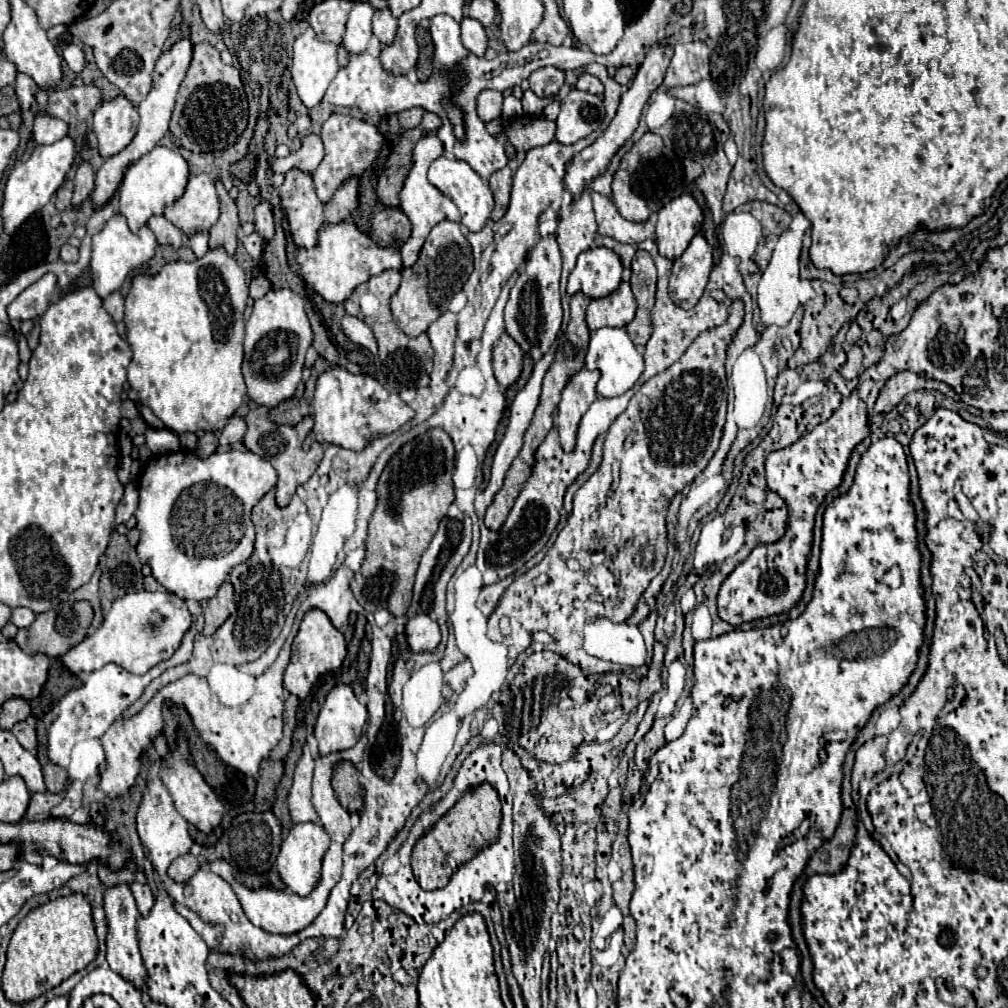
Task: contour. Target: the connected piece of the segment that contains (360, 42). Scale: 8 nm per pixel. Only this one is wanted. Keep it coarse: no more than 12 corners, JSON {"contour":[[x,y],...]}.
{"contour":[[354,3],[342,45],[350,55],[362,55],[372,39],[368,3]]}

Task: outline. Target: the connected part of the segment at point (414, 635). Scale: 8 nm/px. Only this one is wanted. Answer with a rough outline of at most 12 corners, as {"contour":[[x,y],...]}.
{"contour":[[428,615],[406,623],[406,637],[414,653],[434,653],[440,627]]}

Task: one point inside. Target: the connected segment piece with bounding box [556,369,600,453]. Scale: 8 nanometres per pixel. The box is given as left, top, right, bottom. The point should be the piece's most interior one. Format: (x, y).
(579, 394)

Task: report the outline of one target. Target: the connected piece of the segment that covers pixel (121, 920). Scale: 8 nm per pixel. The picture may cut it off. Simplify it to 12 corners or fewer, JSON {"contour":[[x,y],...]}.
{"contour":[[128,885],[104,889],[110,969],[144,983]]}

